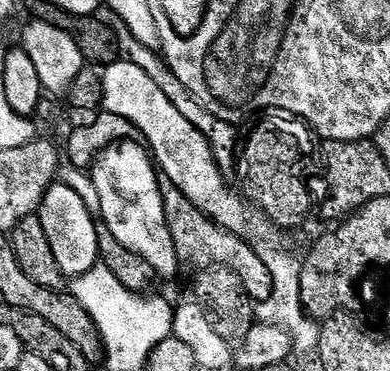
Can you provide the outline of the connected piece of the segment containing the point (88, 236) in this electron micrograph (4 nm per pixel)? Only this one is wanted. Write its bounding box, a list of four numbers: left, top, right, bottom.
[36,182,99,278]

